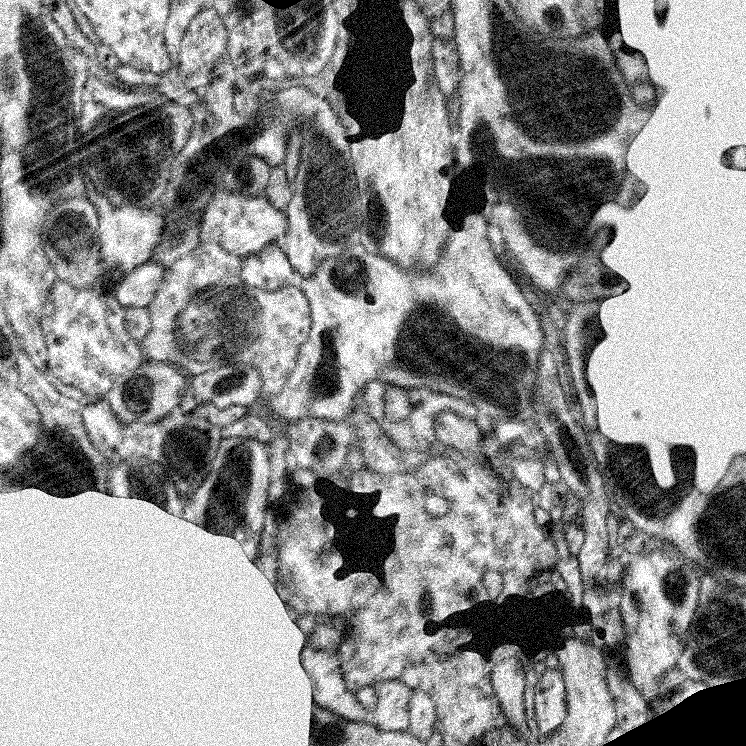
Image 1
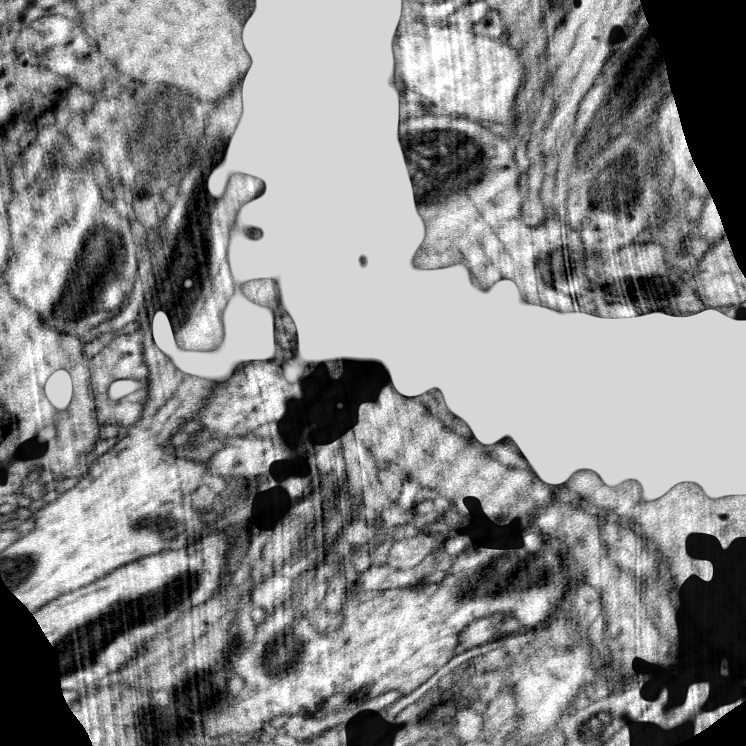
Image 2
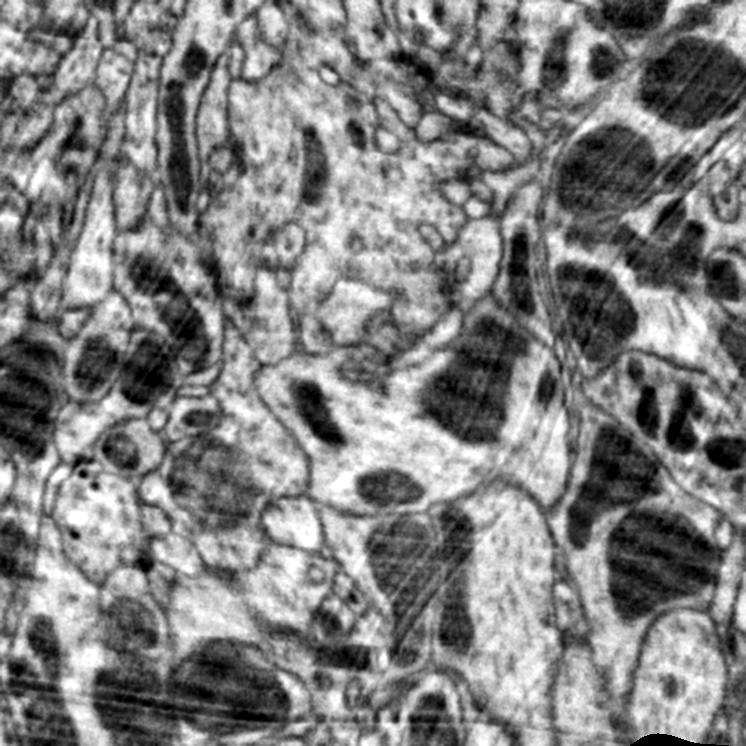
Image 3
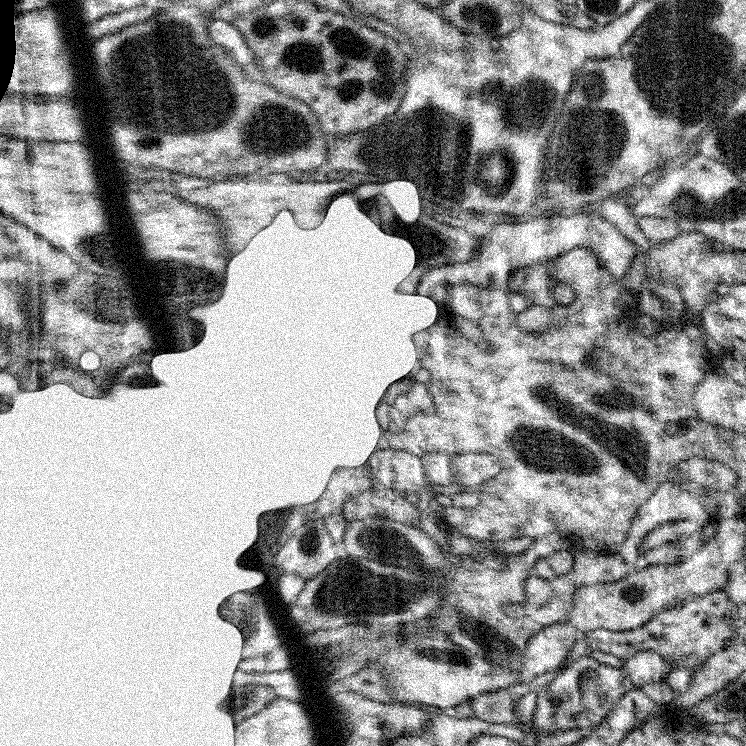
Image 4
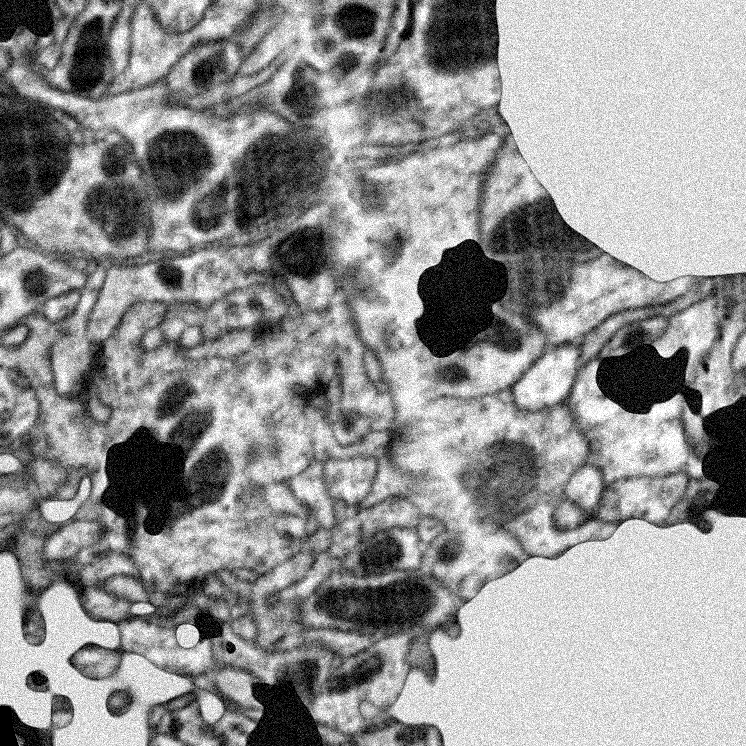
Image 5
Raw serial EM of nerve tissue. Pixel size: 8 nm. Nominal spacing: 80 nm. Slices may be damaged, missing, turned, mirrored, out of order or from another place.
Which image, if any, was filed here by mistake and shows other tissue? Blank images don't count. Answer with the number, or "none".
2

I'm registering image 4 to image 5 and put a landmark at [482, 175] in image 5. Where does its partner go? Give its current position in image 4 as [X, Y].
[198, 217]

